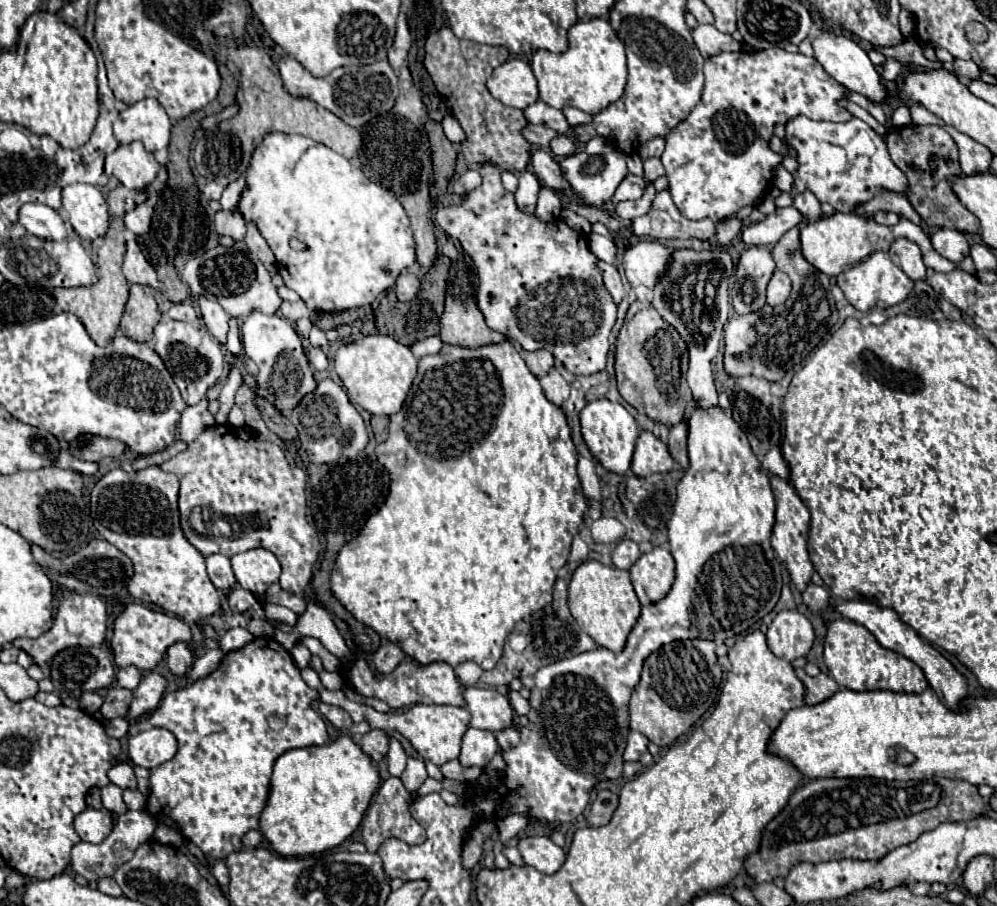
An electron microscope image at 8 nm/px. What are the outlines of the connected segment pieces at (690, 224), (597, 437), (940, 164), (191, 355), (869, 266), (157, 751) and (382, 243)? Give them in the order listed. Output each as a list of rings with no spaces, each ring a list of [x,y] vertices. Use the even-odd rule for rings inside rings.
[[[669,191],[657,193],[651,205],[651,213],[637,217],[633,221],[633,233],[637,237],[651,237],[651,239],[701,239],[707,241],[715,235],[713,221],[687,221],[681,217],[679,209],[669,197]]]
[[[597,399],[583,407],[581,411],[581,433],[591,451],[591,455],[611,473],[627,473],[631,467],[631,457],[635,449],[635,441],[639,437],[637,421],[627,413],[627,409],[619,403],[611,403],[609,399]]]
[[[907,125],[887,135],[887,149],[891,161],[907,177],[905,197],[911,201],[913,209],[927,225],[959,229],[963,233],[979,233],[979,219],[965,205],[961,205],[951,185],[951,177],[961,177],[963,171],[959,167],[957,145],[949,137],[949,133],[945,133],[939,125]]]
[[[173,319],[159,321],[153,329],[153,349],[163,359],[187,405],[199,403],[203,399],[203,391],[207,391],[209,385],[215,385],[217,379],[223,375],[223,347],[219,341],[215,341],[215,337],[211,337],[205,327]]]
[[[873,253],[871,257],[867,257],[867,261],[855,265],[853,269],[837,275],[839,277],[839,287],[845,293],[845,299],[859,311],[869,311],[871,307],[893,307],[901,301],[907,299],[907,295],[913,289],[913,281],[897,267],[891,263],[889,253]]]
[[[153,727],[129,737],[127,753],[133,765],[153,769],[177,753],[177,739],[171,731]]]
[[[269,133],[253,153],[251,169],[247,171],[247,185],[249,189],[239,201],[239,211],[245,219],[251,219],[261,231],[261,235],[267,239],[277,257],[277,269],[285,285],[297,291],[309,309],[329,313],[345,311],[345,299],[353,297],[353,289],[355,293],[357,289],[363,289],[365,305],[369,305],[383,291],[395,285],[403,269],[415,263],[415,241],[409,227],[409,217],[405,215],[405,209],[401,207],[399,199],[385,187],[369,181],[361,169],[349,163],[349,159],[321,143],[315,143],[309,137]],[[291,237],[303,241],[307,249],[291,249]]]

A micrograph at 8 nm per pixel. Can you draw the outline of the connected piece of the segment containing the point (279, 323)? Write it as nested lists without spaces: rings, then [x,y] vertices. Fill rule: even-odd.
[[[253,311],[241,321],[239,329],[245,355],[253,359],[259,367],[257,395],[271,401],[279,411],[289,411],[301,401],[305,393],[315,389],[317,383],[313,379],[313,369],[309,367],[309,361],[301,347],[301,339],[289,319],[281,315],[265,315],[261,311]]]

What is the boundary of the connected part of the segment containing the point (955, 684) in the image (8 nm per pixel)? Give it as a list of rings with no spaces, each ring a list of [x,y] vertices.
[[[867,599],[843,601],[843,603],[839,603],[835,609],[837,609],[845,619],[851,619],[851,621],[863,625],[865,629],[869,629],[881,647],[885,647],[885,649],[889,649],[889,651],[895,651],[895,653],[907,657],[909,661],[917,663],[917,665],[923,669],[923,673],[925,673],[925,677],[927,677],[931,689],[937,693],[937,697],[939,697],[949,709],[955,709],[955,705],[959,705],[959,697],[967,697],[967,695],[969,695],[969,693],[967,693],[967,681],[965,681],[965,677],[959,675],[959,673],[955,671],[955,667],[953,667],[933,645],[929,645],[927,641],[923,641],[907,623],[903,623],[903,621],[899,619],[899,615],[897,615],[893,609],[881,607],[881,605],[877,605],[877,603],[873,603],[873,601],[867,601]]]

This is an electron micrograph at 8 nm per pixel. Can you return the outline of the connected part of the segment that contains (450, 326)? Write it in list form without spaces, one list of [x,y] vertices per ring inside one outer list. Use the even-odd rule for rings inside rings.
[[[461,251],[461,255],[451,263],[449,279],[447,279],[447,301],[445,301],[445,313],[441,317],[441,339],[449,345],[463,345],[463,347],[479,347],[489,343],[499,343],[499,333],[489,329],[483,315],[477,309],[475,301],[475,285],[477,285],[477,273],[471,257]]]

